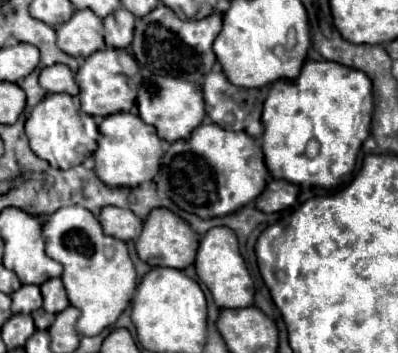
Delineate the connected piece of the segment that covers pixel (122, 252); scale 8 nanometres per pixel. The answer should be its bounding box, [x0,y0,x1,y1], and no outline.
[43,204,137,336]

